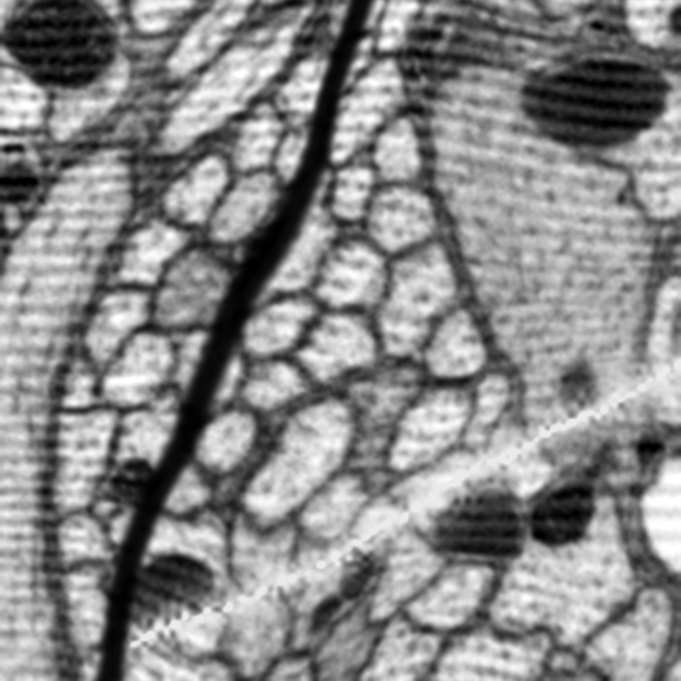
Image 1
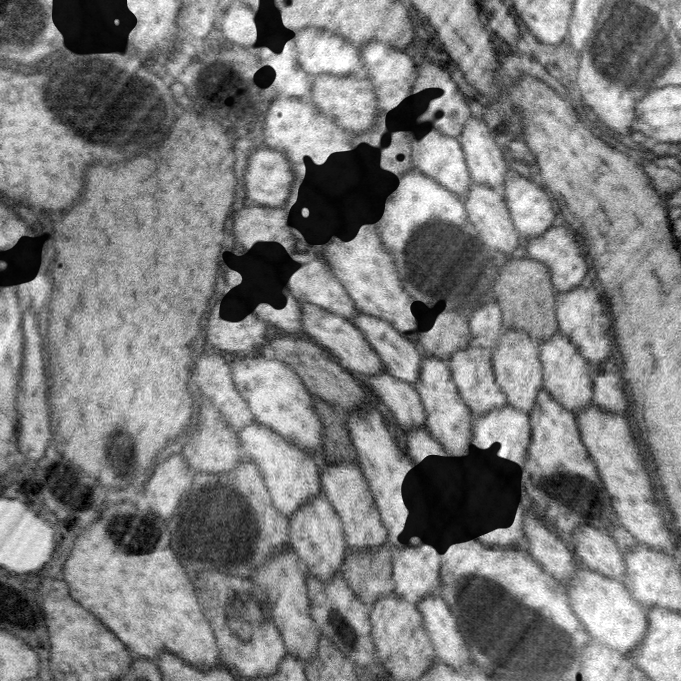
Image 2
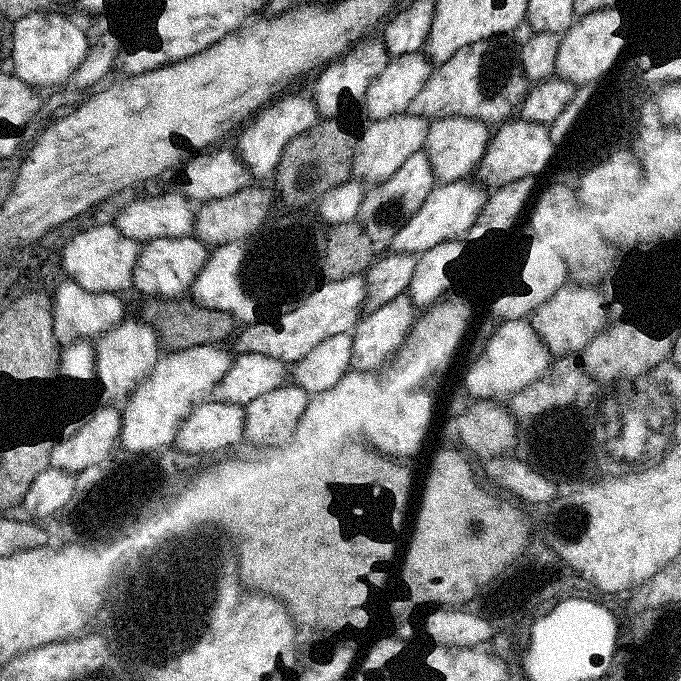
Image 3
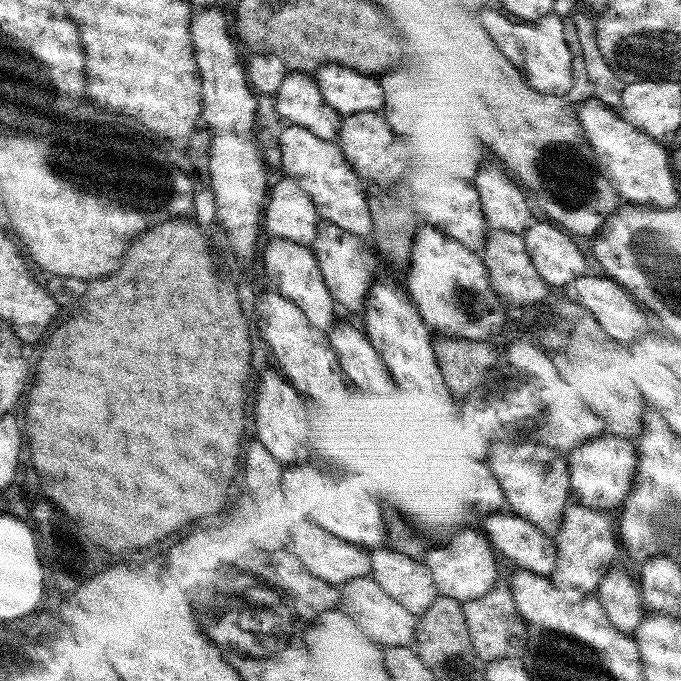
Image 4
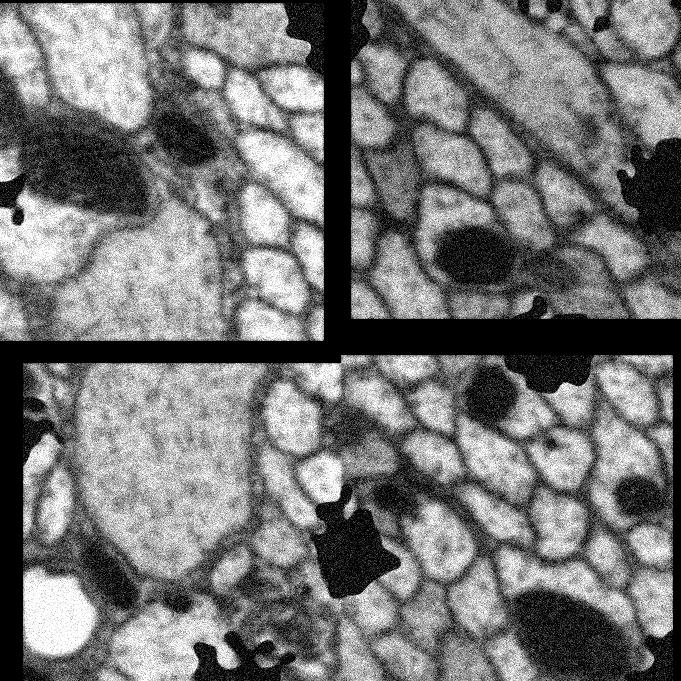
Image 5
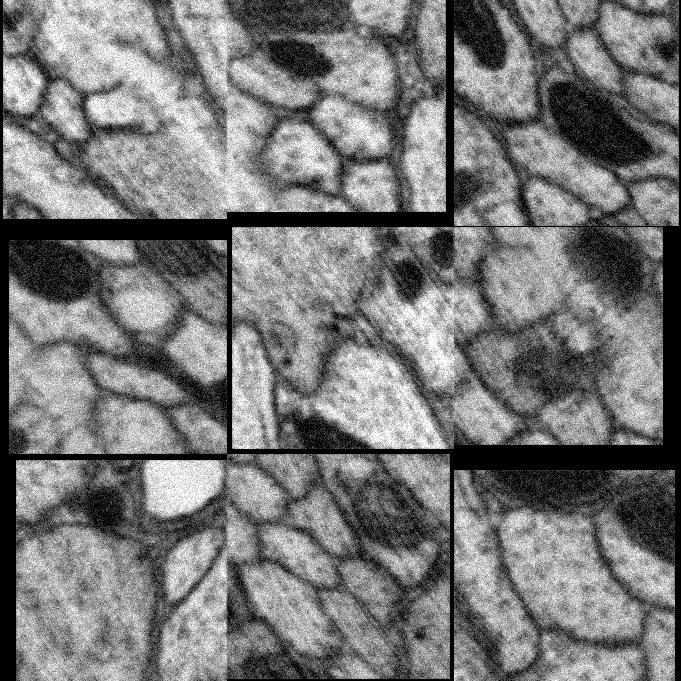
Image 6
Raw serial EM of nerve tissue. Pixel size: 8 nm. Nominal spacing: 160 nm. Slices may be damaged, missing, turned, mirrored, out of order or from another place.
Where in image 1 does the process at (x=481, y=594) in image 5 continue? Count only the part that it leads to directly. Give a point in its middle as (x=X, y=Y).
(x=260, y=561)

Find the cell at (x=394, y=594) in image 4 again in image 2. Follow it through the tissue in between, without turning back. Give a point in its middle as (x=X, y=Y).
(x=349, y=489)

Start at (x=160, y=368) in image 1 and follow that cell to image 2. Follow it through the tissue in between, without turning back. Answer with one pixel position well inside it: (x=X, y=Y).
(x=565, y=375)

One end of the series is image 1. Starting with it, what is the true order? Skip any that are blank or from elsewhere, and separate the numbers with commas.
1, 2, 3, 5, 4, 6

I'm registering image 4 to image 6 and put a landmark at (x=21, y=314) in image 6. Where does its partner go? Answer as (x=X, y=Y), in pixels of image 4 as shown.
(x=617, y=648)

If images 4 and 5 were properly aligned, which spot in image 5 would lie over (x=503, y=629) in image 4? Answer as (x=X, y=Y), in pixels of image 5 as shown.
(x=506, y=618)

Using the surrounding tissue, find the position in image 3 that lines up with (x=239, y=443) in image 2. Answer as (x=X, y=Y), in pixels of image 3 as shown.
(x=465, y=419)

